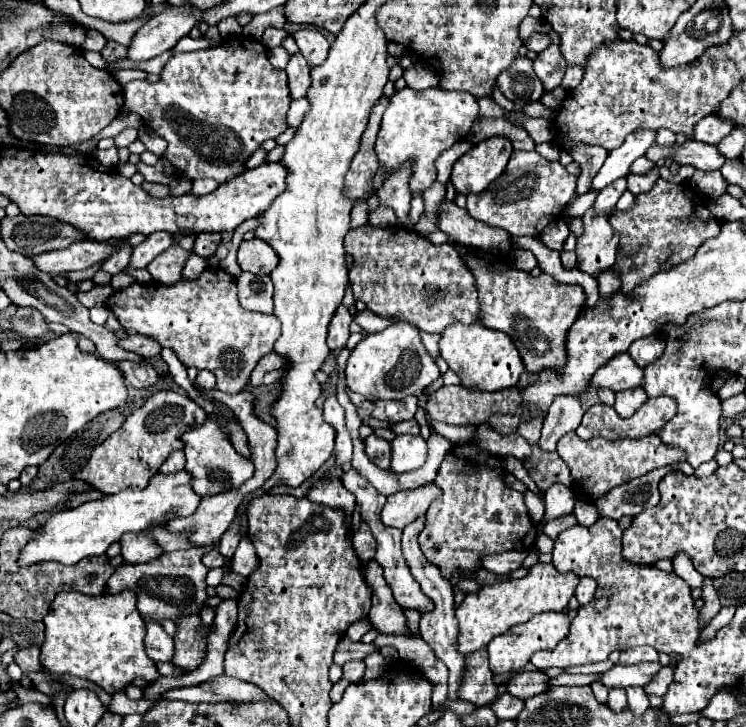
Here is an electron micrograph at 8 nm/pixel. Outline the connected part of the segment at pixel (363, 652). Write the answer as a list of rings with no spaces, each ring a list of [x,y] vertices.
[[[342,637],[340,639],[340,645],[336,647],[336,653],[334,653],[334,661],[336,665],[344,665],[348,661],[360,661],[364,659],[368,653],[372,651],[378,651],[374,645],[366,645],[362,641],[350,641],[348,637]]]

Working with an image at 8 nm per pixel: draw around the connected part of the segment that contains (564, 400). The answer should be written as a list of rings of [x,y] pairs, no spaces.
[[[556,397],[548,407],[544,417],[540,447],[546,451],[556,451],[556,443],[562,435],[574,431],[580,425],[584,409],[580,407],[580,399],[576,397]]]

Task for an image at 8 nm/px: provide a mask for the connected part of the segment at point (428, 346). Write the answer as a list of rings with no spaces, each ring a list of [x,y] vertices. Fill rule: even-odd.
[[[420,331],[420,337],[422,337],[422,343],[424,343],[426,351],[428,351],[434,359],[438,359],[438,357],[440,357],[440,351],[438,351],[438,341],[440,341],[440,335]]]

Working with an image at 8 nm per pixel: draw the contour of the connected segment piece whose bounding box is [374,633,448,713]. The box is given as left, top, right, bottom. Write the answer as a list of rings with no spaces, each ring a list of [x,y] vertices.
[[[378,633],[374,645],[386,647],[392,645],[396,647],[398,655],[402,661],[408,665],[416,667],[422,671],[430,681],[436,685],[432,693],[432,711],[442,711],[442,703],[446,701],[446,679],[448,679],[448,669],[446,665],[436,657],[434,649],[422,639],[422,637],[388,637],[384,633]]]

